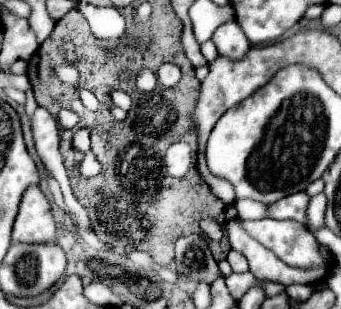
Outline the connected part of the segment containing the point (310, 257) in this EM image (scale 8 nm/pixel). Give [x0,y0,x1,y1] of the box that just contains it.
[242,221,324,269]

